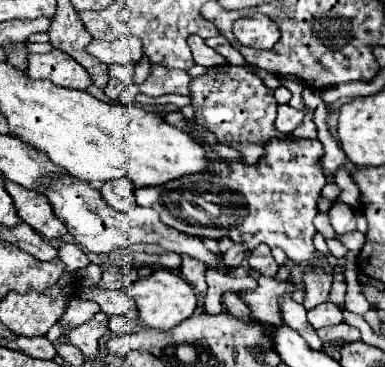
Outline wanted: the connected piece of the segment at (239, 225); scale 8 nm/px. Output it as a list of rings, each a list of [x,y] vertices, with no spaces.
[[[181,110],[167,114],[165,120],[171,126],[177,126],[183,132],[191,134],[191,138],[197,144],[201,144],[201,148],[205,150],[205,156],[209,156],[209,164],[213,164],[213,172],[201,172],[201,176],[181,176],[181,180],[171,180],[169,184],[161,184],[161,188],[137,188],[135,196],[137,196],[139,206],[155,208],[163,224],[185,234],[197,234],[201,238],[215,238],[215,240],[229,236],[235,242],[239,240],[245,242],[249,250],[265,242],[269,246],[281,246],[283,252],[295,262],[309,262],[313,266],[321,264],[321,256],[317,254],[313,246],[313,236],[317,232],[313,226],[313,218],[319,212],[317,208],[319,192],[327,182],[321,170],[321,158],[325,150],[317,138],[309,140],[309,138],[289,136],[289,138],[269,140],[269,144],[265,144],[263,148],[265,154],[261,156],[261,160],[257,164],[245,166],[241,152],[237,152],[235,148],[225,148],[223,144],[217,144],[217,138],[213,136],[213,132],[209,132],[207,128],[201,128],[201,124],[193,120],[187,120],[181,114]]]

